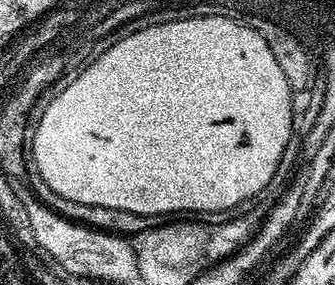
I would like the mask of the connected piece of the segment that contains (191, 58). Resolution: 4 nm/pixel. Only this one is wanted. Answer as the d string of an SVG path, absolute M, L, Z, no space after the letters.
M198 17L188 18L183 21L169 21L168 23L160 23L159 25L147 27L144 31L138 31L134 35L128 35L128 39L120 39L120 43L116 43L114 47L104 51L104 55L91 63L86 70L81 70L80 75L64 91L57 91L45 102L44 108L41 110L38 126L32 136L32 156L34 158L34 166L40 171L40 175L44 179L44 183L48 183L48 187L52 187L52 191L56 191L56 195L60 195L64 199L72 199L76 203L84 203L85 205L99 205L100 207L116 207L120 211L136 211L140 215L152 215L161 218L162 213L170 213L166 215L202 215L198 213L222 213L225 209L229 211L237 210L239 205L246 204L248 199L252 199L252 195L256 195L261 182L272 179L272 175L280 172L282 156L284 155L284 147L288 147L288 139L292 136L292 101L290 100L290 88L288 87L288 79L284 79L284 71L280 71L280 63L276 63L276 59L272 56L272 51L268 48L268 43L264 43L264 35L260 35L256 29L250 25L243 25L240 21L233 21L227 17Z

